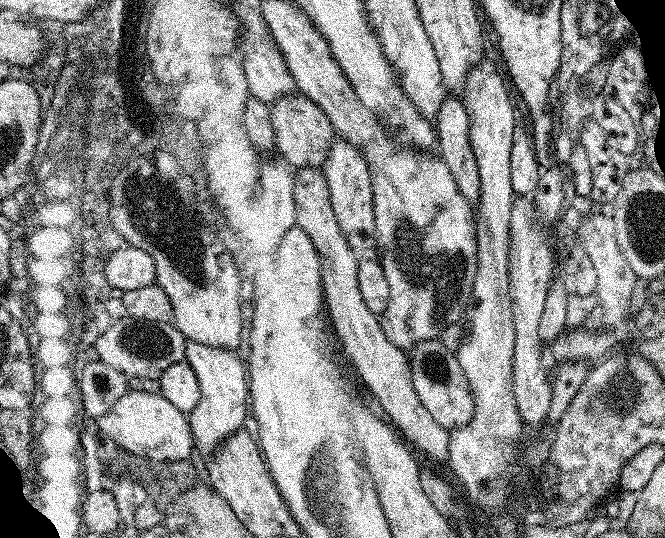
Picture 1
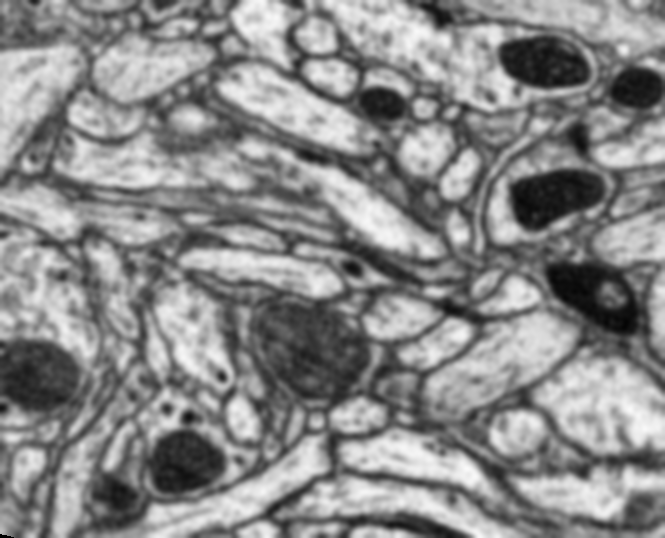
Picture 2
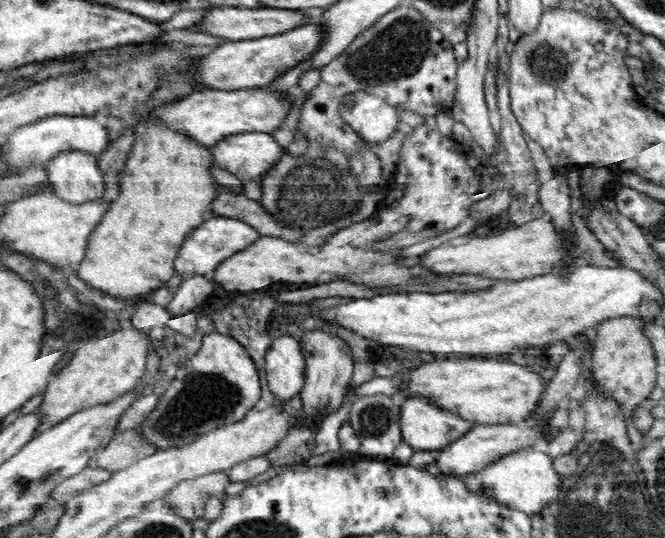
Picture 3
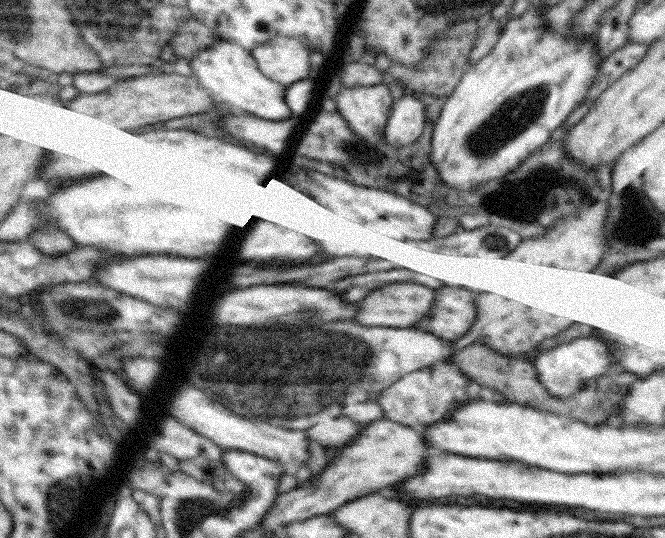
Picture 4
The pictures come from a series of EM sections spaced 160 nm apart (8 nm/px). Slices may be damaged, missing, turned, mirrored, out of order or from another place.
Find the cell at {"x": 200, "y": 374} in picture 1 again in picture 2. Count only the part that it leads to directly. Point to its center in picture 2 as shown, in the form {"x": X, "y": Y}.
{"x": 266, "y": 21}

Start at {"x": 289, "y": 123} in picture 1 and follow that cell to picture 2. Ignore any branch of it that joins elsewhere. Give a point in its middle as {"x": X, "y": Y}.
{"x": 390, "y": 318}

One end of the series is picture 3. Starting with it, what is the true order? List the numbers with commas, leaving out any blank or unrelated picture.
3, 2, 4, 1

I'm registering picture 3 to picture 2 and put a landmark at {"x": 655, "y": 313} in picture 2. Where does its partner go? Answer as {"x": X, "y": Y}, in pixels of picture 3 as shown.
{"x": 14, "y": 334}

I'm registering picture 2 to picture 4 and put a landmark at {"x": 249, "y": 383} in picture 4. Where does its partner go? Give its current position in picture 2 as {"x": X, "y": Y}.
{"x": 288, "y": 348}

